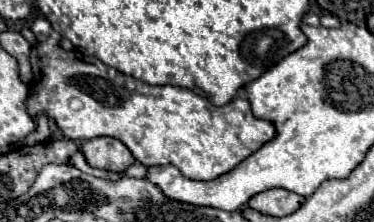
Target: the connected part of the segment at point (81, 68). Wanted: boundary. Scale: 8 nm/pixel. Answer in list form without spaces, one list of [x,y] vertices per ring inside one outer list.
[[[35,19],[31,31],[37,35],[39,45],[31,51],[31,65],[33,65],[33,91],[35,95],[27,99],[27,113],[37,117],[39,111],[47,111],[49,117],[55,119],[59,129],[67,139],[87,141],[93,137],[109,135],[123,141],[139,163],[151,165],[175,165],[183,177],[195,181],[211,181],[219,175],[237,167],[243,159],[253,155],[265,143],[269,143],[277,131],[275,125],[267,119],[259,119],[253,115],[251,105],[245,97],[235,97],[231,103],[217,107],[207,97],[193,93],[191,89],[173,87],[173,85],[149,85],[141,79],[129,77],[105,63],[97,57],[77,53],[77,51],[63,51],[57,45],[57,31],[51,27],[47,19]]]

